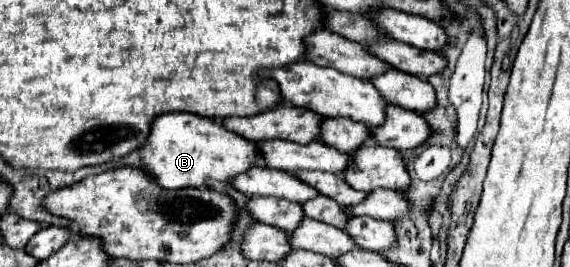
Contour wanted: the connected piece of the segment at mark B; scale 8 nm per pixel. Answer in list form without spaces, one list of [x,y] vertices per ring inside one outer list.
[[[166,113],[154,119],[146,145],[138,151],[144,169],[166,189],[208,187],[208,181],[230,181],[250,169],[258,159],[258,143],[246,141],[210,117],[192,113]]]

